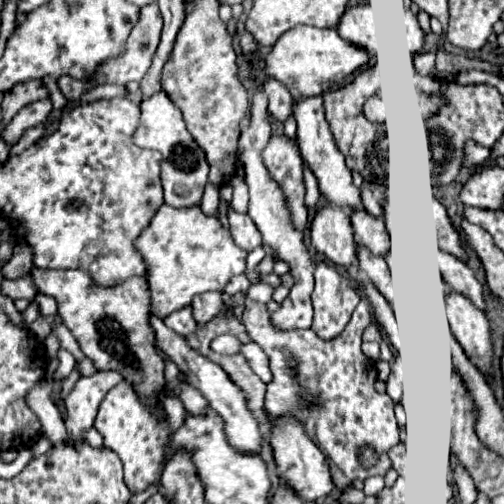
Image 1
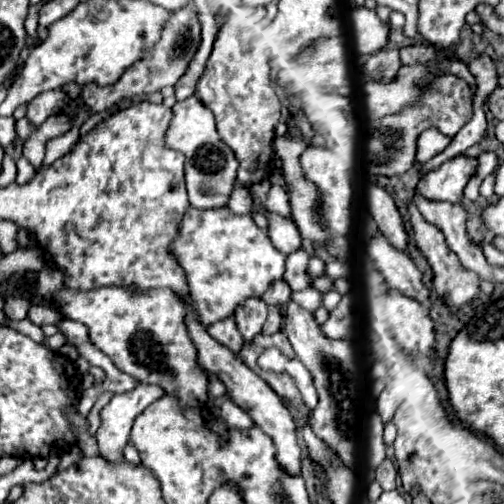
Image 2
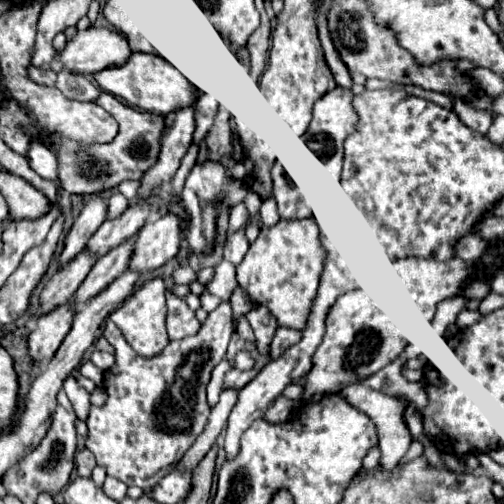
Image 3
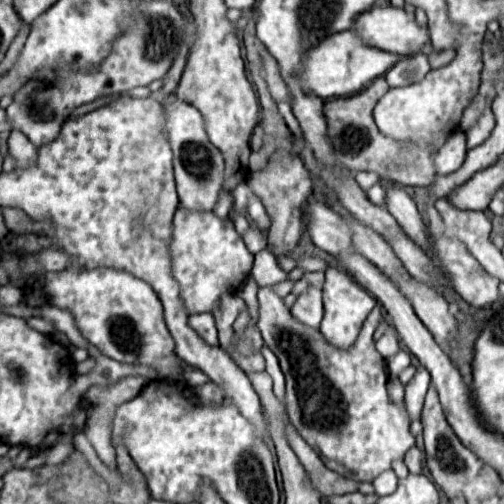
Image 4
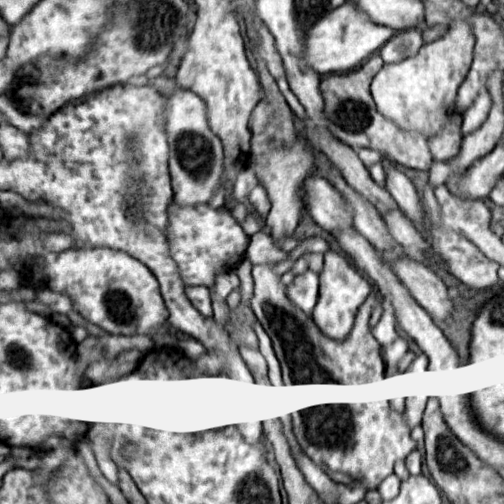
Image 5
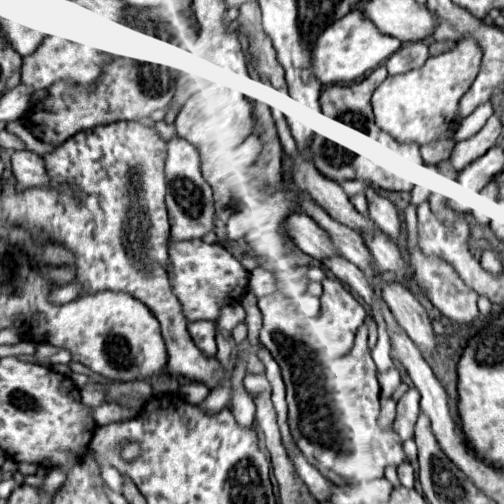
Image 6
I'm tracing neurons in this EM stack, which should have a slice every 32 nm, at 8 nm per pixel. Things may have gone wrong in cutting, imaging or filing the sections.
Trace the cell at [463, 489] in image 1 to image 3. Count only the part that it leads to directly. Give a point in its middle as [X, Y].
[45, 503]

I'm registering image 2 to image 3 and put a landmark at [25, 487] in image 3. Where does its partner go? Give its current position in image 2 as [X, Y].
[445, 495]

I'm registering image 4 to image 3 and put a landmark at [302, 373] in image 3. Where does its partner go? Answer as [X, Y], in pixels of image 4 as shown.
[185, 359]

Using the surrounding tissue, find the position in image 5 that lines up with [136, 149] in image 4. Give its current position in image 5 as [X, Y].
[129, 141]

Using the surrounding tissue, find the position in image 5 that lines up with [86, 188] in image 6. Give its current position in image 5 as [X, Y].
[77, 158]

